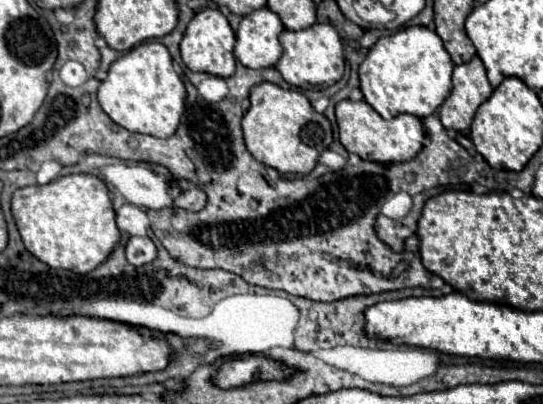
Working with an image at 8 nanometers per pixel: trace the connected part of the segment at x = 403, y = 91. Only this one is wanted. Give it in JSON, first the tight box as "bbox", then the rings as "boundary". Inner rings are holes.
{"bbox":[359,26,453,120],"boundary":[[[409,26],[395,34],[381,36],[359,66],[361,92],[365,102],[373,106],[385,120],[397,114],[413,114],[417,118],[431,116],[451,92],[453,60],[443,48],[441,38],[425,26]]]}

